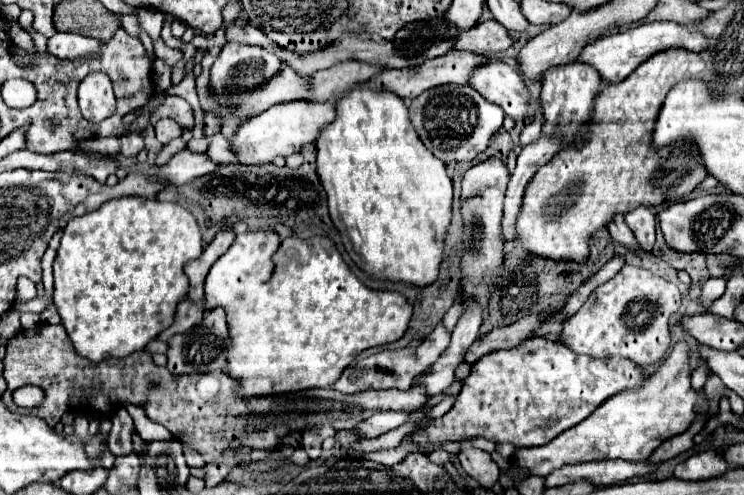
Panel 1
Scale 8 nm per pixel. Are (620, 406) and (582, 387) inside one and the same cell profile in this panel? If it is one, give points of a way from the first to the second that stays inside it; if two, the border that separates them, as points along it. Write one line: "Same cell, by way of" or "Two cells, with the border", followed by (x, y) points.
Two cells, with the border (585, 420), (594, 413), (594, 410), (599, 409), (604, 402), (615, 397), (616, 394), (624, 393), (626, 390), (639, 390), (641, 388)

